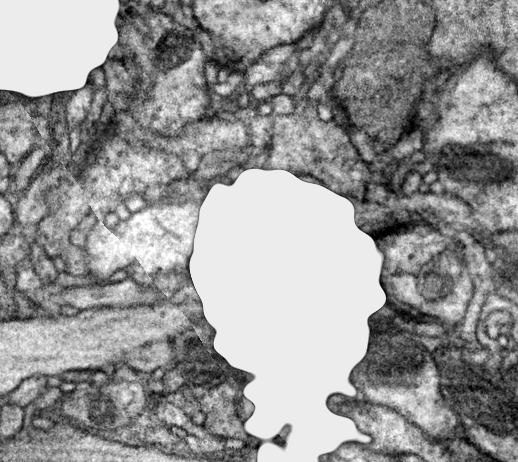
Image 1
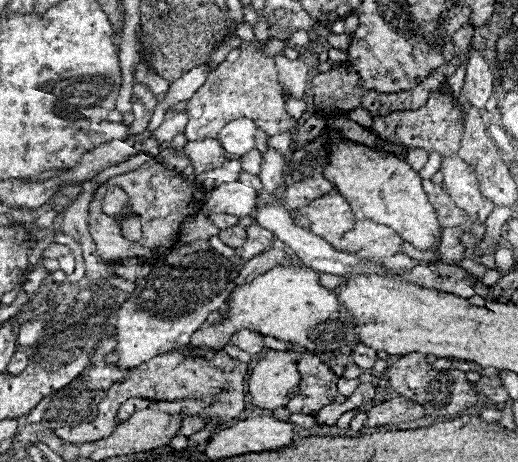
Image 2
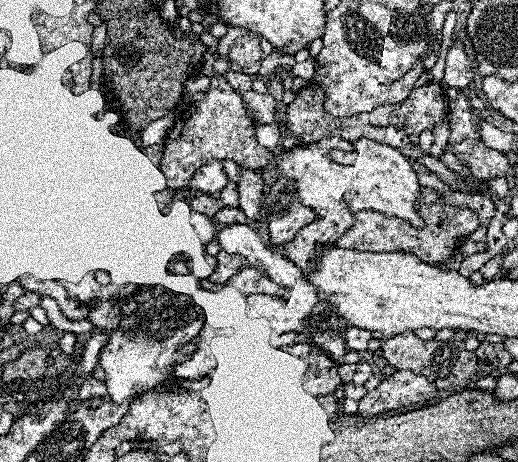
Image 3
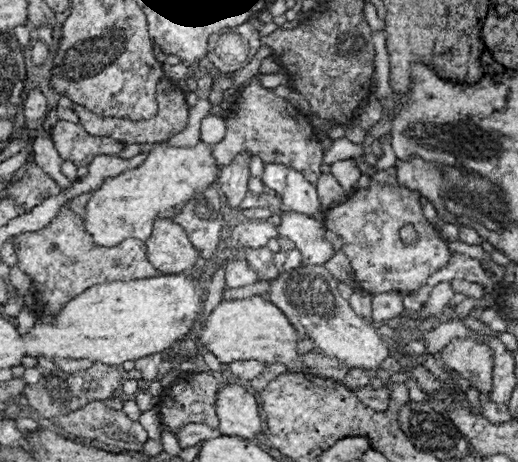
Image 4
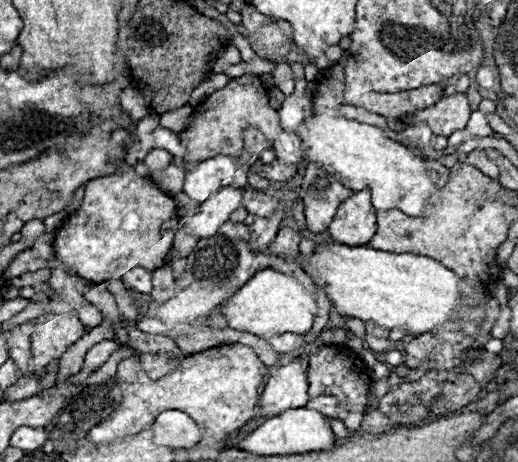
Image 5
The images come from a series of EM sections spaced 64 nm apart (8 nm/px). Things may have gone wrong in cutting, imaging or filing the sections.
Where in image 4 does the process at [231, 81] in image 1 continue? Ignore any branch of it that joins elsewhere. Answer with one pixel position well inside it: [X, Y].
[173, 73]

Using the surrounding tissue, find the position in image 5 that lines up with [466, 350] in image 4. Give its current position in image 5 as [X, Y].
[59, 324]

